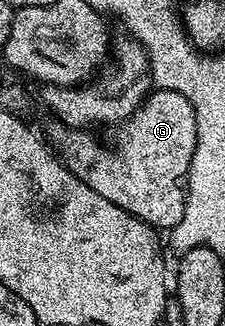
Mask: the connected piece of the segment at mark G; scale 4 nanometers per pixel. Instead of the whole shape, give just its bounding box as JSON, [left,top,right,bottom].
[48,88,197,231]

